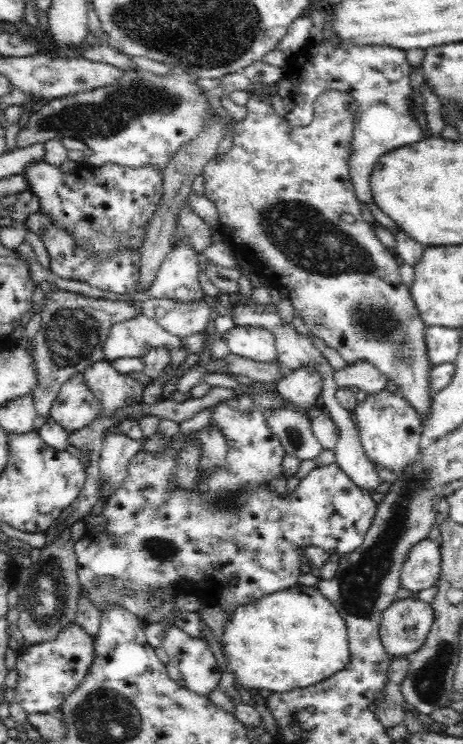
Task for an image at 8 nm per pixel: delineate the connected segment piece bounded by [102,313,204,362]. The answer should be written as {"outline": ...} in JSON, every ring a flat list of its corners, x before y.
{"outline":[[144,313,124,322,115,322,104,340,103,358,107,361,118,358,144,358,150,350,159,346,168,346,168,352,184,345,190,352,202,350,204,337,200,333,192,334,180,340,168,334,160,324]]}

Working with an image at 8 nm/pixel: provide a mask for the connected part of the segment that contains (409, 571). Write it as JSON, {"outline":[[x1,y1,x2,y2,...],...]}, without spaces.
{"outline":[[426,538,415,544,408,553,400,576,400,588,417,594,423,588,438,585,442,566,440,543]]}

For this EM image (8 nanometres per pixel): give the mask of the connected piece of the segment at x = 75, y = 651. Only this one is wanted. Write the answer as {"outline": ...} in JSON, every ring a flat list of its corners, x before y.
{"outline":[[68,624,58,636,51,641,44,641,36,645,28,645,26,648,18,650,16,669,19,673,17,686,14,689,14,701,18,702,26,714,56,714,57,708,63,702,65,696,70,694,88,673,88,668,92,664,93,638,84,632,77,624]]}

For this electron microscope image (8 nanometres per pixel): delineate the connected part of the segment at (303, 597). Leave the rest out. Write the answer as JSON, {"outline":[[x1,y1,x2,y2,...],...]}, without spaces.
{"outline":[[300,584,236,608,226,620,222,646,229,659,228,671,234,673,243,693,247,690,244,686,281,693,296,686,314,686,345,670,350,663,344,617,320,589]]}

